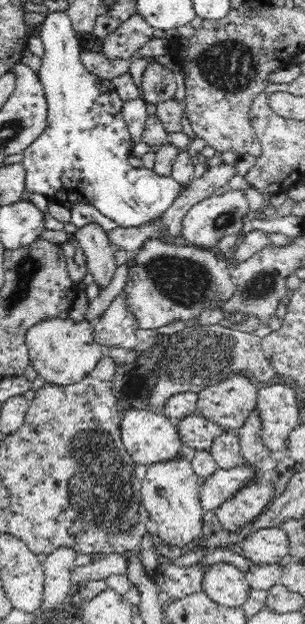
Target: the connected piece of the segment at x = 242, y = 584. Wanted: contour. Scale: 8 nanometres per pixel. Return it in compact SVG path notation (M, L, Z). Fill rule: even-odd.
M229 563L211 565L201 584L211 599L229 608L242 607L252 589L244 572Z

